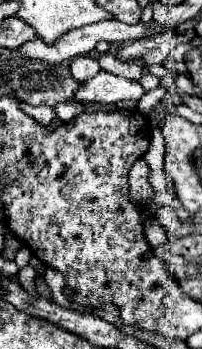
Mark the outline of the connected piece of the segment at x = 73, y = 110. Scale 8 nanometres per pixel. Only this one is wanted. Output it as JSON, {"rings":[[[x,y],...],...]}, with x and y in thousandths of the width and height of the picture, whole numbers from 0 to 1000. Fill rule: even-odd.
{"rings":[[[381,292],[292,295],[267,304],[267,315],[297,344],[342,350],[411,321],[411,304]]]}

